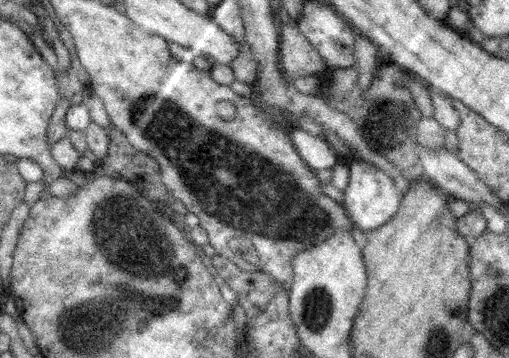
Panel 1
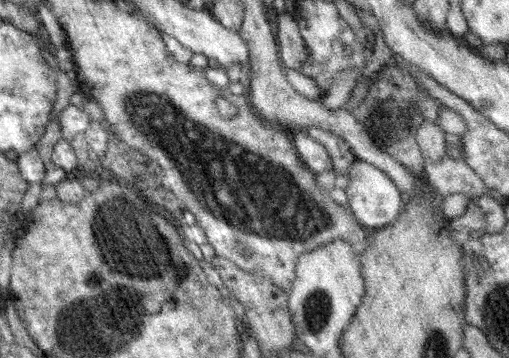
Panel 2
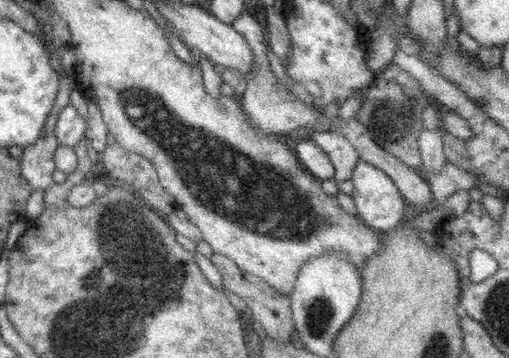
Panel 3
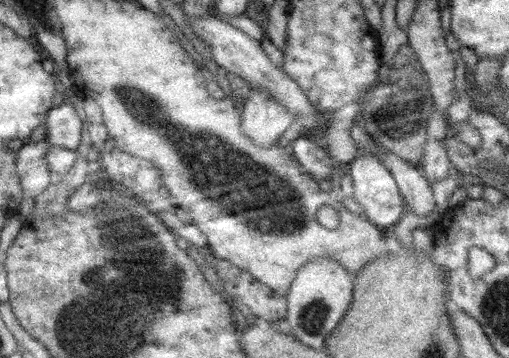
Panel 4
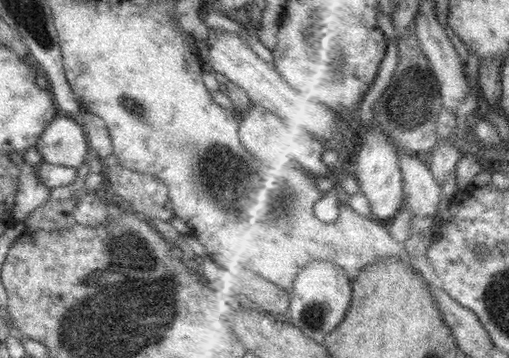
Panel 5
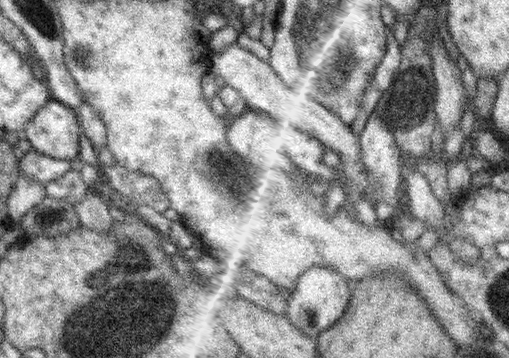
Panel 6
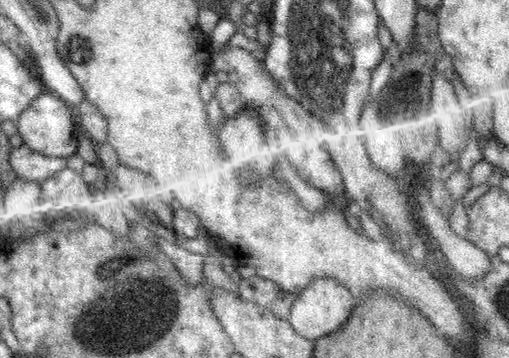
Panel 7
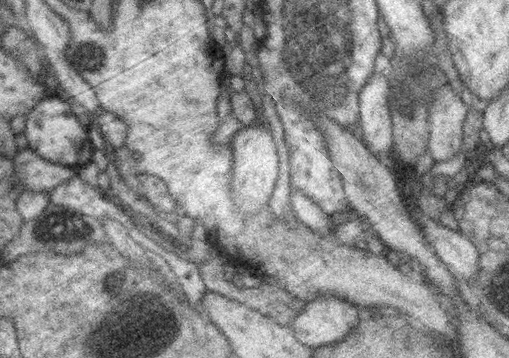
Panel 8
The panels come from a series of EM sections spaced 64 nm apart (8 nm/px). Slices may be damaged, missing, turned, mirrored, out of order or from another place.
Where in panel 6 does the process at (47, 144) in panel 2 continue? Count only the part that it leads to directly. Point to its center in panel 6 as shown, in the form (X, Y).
(27, 193)

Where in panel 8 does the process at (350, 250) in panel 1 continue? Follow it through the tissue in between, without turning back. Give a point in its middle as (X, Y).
(323, 323)

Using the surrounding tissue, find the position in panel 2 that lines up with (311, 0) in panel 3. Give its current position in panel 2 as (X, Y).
(318, 0)

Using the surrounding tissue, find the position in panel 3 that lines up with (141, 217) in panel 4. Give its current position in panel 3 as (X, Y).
(139, 215)

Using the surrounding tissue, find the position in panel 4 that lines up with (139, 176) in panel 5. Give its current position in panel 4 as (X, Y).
(134, 164)

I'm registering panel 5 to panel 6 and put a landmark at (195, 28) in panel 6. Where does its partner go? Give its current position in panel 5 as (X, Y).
(189, 25)

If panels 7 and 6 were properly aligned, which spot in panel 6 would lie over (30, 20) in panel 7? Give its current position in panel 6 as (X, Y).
(33, 24)

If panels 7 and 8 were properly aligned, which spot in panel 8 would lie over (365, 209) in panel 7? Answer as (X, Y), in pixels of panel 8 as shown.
(365, 219)

